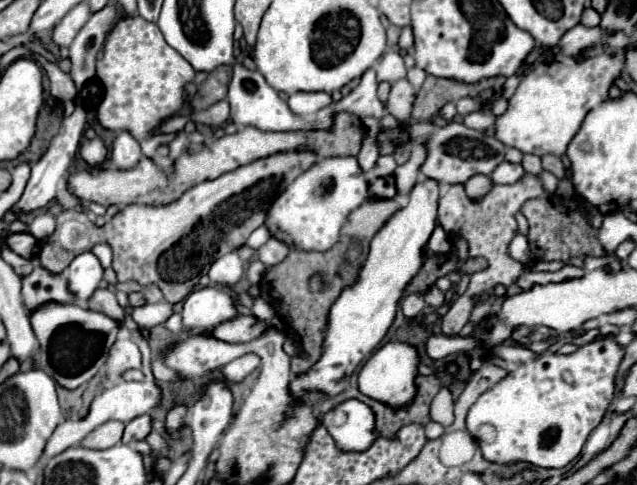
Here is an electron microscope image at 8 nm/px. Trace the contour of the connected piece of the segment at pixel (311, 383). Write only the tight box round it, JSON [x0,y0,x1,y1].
[289,178,439,402]

